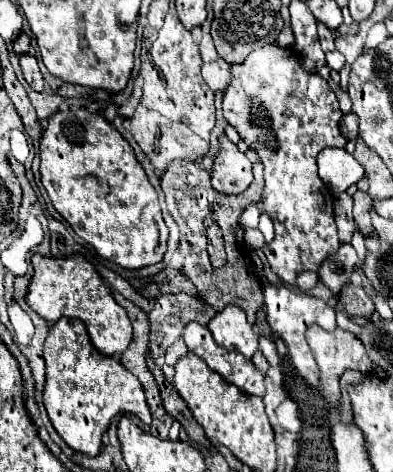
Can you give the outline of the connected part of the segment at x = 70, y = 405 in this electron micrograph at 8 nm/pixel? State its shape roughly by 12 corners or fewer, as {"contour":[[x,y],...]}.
{"contour":[[77,318],[43,344],[57,434],[97,456],[115,414],[151,424],[143,386]]}

